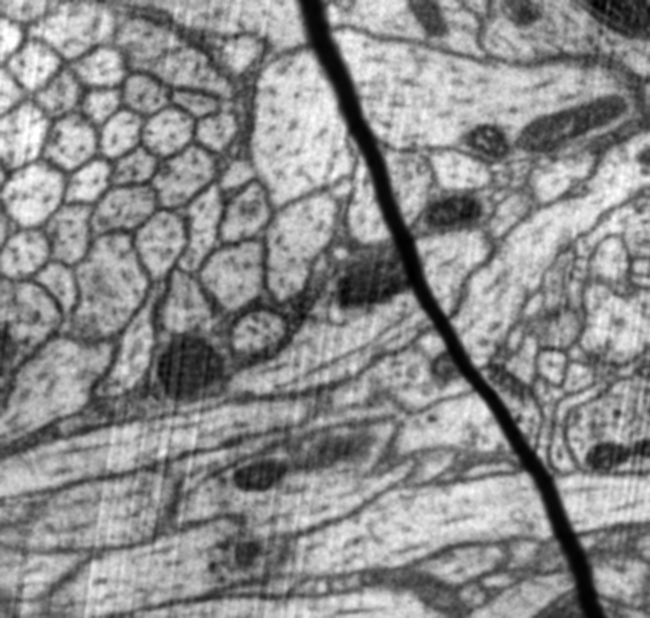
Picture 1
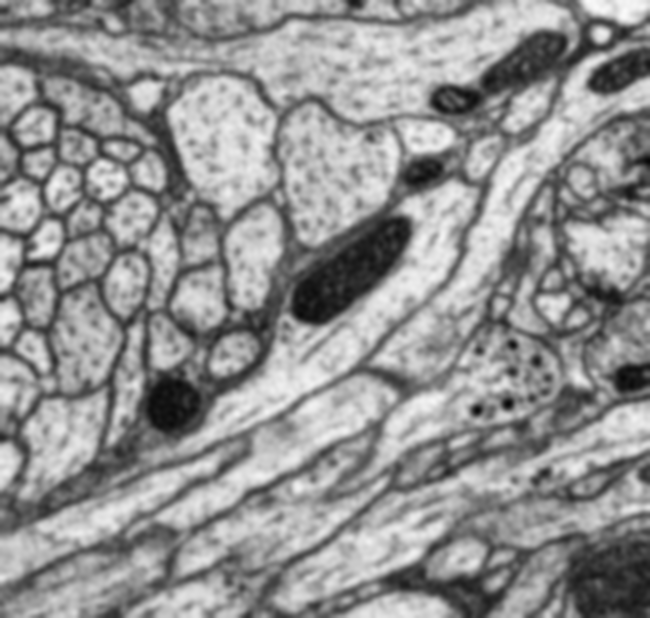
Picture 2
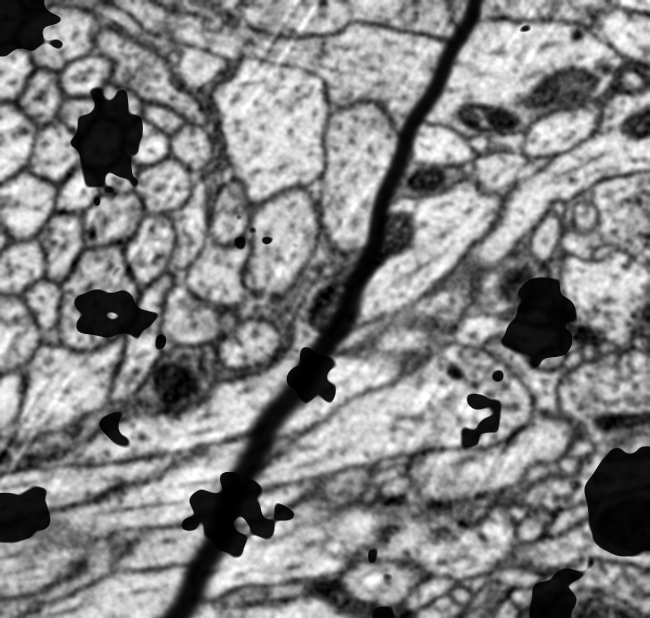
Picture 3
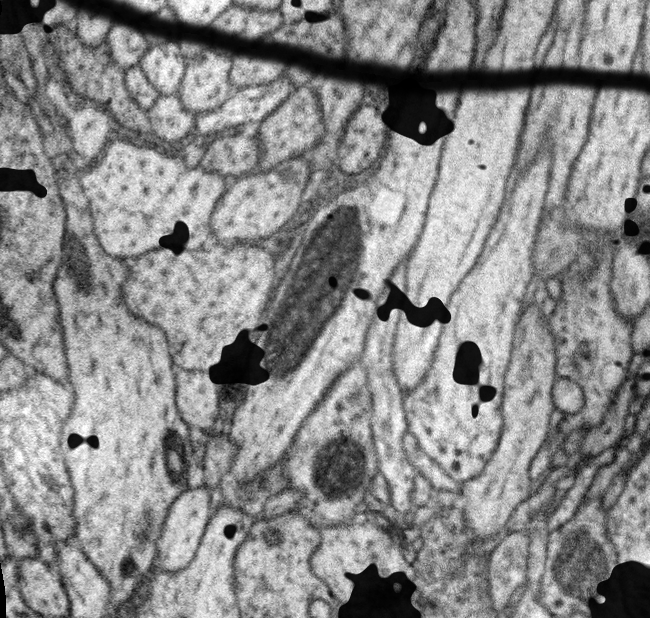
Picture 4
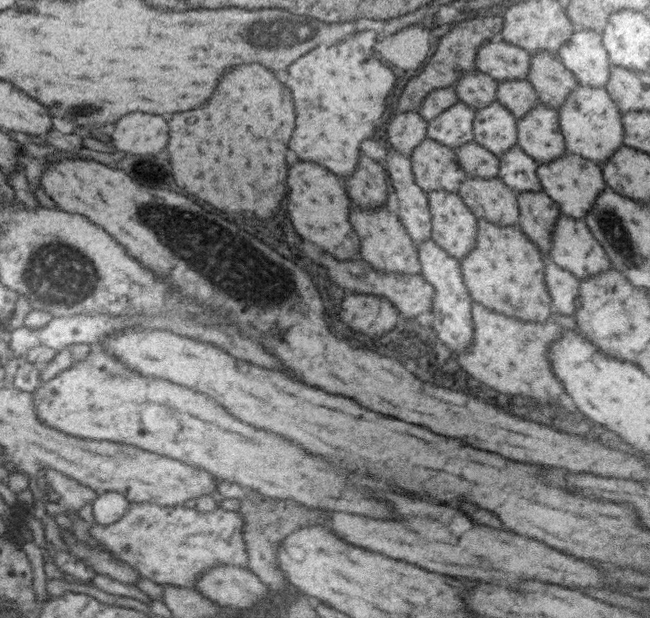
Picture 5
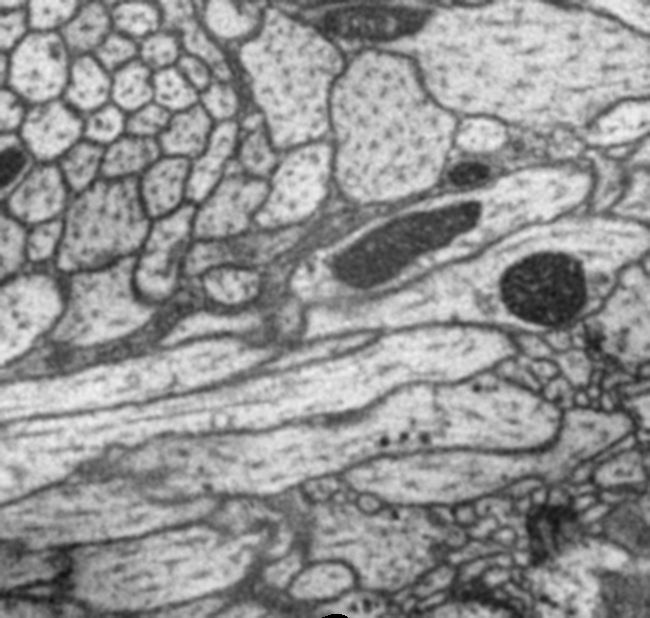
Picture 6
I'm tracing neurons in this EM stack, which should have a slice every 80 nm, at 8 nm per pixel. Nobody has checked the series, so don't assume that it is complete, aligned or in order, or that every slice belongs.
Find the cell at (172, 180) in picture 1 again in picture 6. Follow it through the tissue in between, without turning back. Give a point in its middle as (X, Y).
(188, 137)

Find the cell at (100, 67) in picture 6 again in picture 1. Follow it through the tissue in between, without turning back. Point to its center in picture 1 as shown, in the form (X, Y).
(74, 141)

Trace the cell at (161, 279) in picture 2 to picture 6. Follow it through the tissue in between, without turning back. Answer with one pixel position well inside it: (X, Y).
(206, 176)

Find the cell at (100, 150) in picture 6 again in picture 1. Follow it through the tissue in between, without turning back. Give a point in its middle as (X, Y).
(69, 232)

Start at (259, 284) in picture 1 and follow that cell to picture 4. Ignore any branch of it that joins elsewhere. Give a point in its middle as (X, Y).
(297, 128)

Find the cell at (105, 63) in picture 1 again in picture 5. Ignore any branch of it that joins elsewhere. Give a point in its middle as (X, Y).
(500, 61)

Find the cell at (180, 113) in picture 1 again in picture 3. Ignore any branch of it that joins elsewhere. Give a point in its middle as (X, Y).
(146, 144)

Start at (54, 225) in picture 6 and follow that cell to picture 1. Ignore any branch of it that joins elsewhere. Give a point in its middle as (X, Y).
(59, 279)

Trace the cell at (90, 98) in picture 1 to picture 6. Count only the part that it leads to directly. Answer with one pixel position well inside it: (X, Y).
(119, 48)

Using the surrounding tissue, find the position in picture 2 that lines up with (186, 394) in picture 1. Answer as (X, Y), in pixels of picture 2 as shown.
(179, 435)

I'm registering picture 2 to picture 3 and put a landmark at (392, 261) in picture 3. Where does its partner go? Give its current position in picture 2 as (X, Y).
(406, 257)

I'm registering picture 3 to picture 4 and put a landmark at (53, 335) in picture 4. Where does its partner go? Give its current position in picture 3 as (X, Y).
(400, 21)

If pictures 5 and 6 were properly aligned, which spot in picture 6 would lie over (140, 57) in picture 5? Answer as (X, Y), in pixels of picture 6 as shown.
(490, 63)

